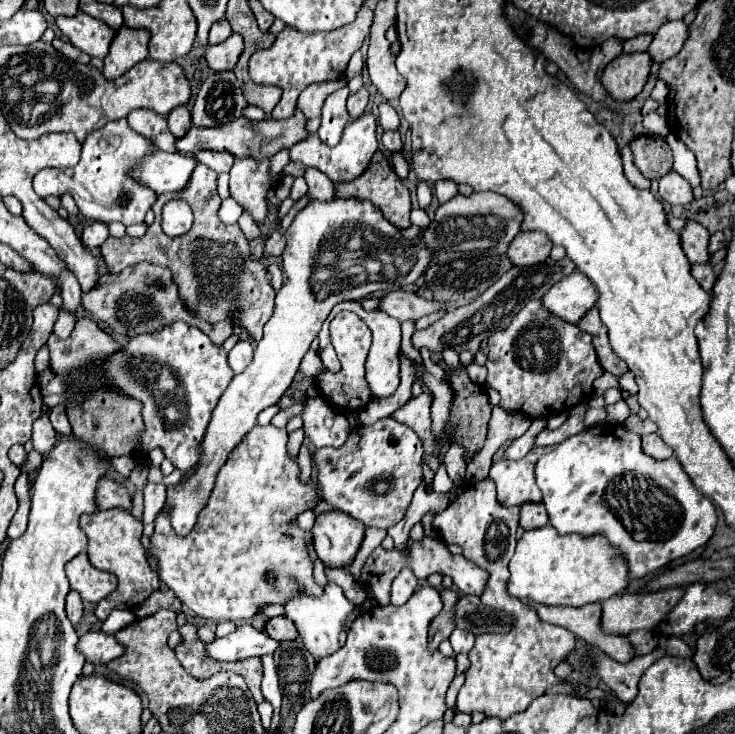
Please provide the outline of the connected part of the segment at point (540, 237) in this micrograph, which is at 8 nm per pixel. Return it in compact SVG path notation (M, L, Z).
M520 232L508 248L508 258L514 266L532 266L540 264L550 256L552 242L542 232Z

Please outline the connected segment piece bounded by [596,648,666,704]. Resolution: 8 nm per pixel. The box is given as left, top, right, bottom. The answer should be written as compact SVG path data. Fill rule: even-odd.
M656 648L654 652L646 656L634 658L630 664L616 664L612 658L600 654L600 668L596 668L596 674L604 680L604 684L622 700L622 702L632 702L634 696L638 694L638 680L646 668L650 668L656 660L664 658L666 650Z

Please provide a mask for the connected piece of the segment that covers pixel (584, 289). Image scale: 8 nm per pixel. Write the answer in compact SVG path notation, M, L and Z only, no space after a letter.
M574 272L572 276L566 276L566 280L552 286L542 302L562 320L576 324L576 320L596 306L598 298L600 294L596 292L596 286L584 274Z

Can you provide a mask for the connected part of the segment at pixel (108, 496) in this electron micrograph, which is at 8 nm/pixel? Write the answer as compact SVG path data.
M110 478L100 480L100 488L96 490L96 500L98 500L98 510L108 510L108 508L132 510L132 496L128 488Z

